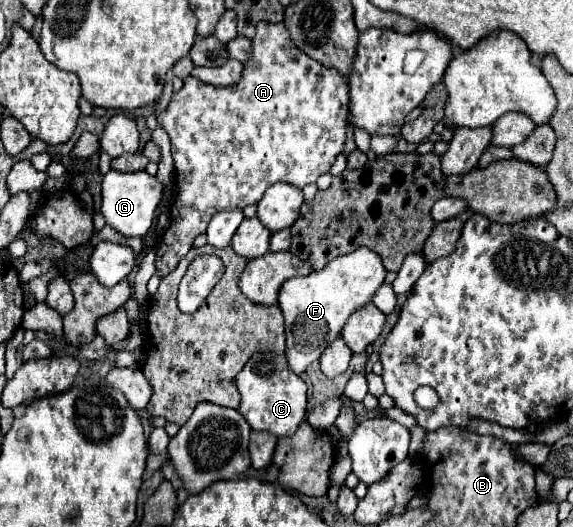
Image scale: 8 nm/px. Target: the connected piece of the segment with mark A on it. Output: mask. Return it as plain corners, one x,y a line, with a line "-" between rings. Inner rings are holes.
259,22
251,42
251,54
243,64
243,74
237,84
227,88
211,86
187,76
183,88
171,96
167,110
157,116
159,126
171,140
177,184
177,196
171,206
171,224
157,246
155,266
163,276
175,270
179,260
191,250
193,238
207,230
207,224
215,212
243,210
249,204
257,204
265,190
275,182
285,182
297,186
299,190
307,184
315,184
319,176
329,172
335,156
343,152
349,114
345,78
337,70
319,66
319,62
307,58
307,54
291,42
283,22

